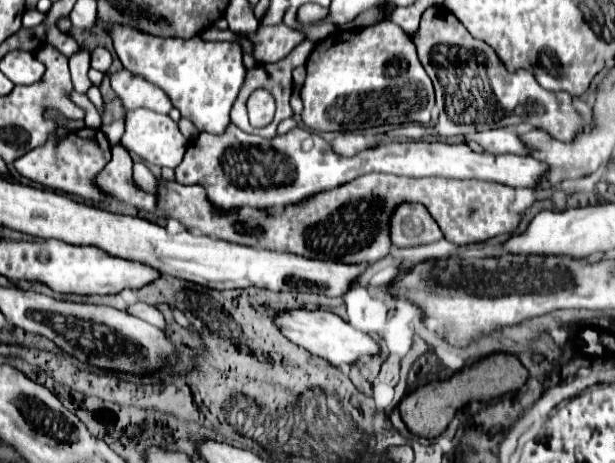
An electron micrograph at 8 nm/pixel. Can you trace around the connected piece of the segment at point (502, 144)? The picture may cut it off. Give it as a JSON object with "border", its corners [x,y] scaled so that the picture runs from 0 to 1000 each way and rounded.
{"border":[[[800,279],[784,283],[774,292],[774,305],[797,330],[836,330],[836,335],[855,335],[855,317],[842,300],[839,283],[820,283],[820,279]]]}

